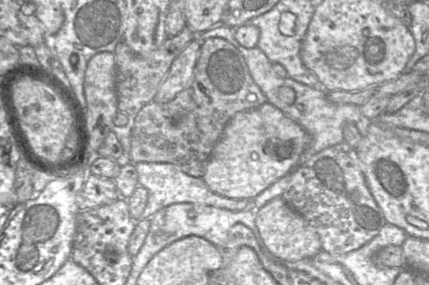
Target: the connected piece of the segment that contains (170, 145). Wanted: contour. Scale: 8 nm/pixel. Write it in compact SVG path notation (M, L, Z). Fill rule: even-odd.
M222 38L206 39L200 48L192 85L180 92L173 100L145 105L132 118L130 150L127 160L131 163L168 163L185 174L201 178L212 150L231 118L238 112L258 108L268 103L266 96L252 79L244 57L239 50Z

